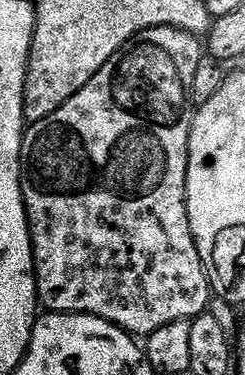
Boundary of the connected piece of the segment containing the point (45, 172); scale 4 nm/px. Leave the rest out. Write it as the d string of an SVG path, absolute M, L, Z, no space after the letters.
M145 45L134 57L122 56L112 66L106 67L90 79L79 92L59 111L47 119L34 121L26 128L21 147L21 194L25 200L25 213L29 216L29 235L33 238L33 273L37 282L37 296L49 313L75 313L87 317L99 317L110 326L126 329L141 339L147 339L159 327L167 327L176 321L192 322L210 308L209 277L197 250L189 216L185 206L185 184L189 166L189 136L193 130L195 105L191 100L191 73L177 57L165 49L152 49Z

